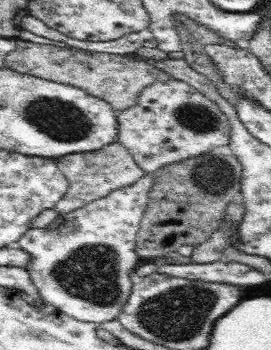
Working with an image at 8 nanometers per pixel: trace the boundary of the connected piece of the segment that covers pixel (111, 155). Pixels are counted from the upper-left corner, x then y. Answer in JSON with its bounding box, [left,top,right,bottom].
[55,141,145,213]

